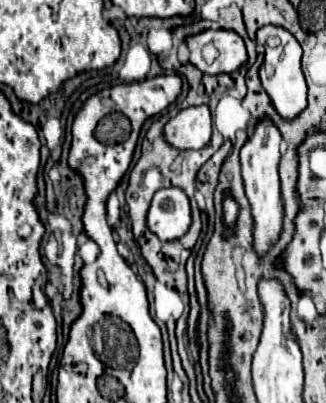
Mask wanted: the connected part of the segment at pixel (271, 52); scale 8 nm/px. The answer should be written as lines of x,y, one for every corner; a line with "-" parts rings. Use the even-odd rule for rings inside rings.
268,24
256,32
256,42
264,48
264,62
258,70
262,86
266,88
268,96
272,98
280,116
284,116
284,118
298,116
306,104
306,82
304,82
304,74
300,68
302,48
300,48
298,40
286,28

